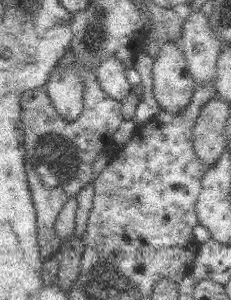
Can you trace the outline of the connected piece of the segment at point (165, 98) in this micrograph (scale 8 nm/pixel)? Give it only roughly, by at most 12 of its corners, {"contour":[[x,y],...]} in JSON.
{"contour":[[163,44],[153,62],[161,110],[183,112],[193,78],[179,44]]}

